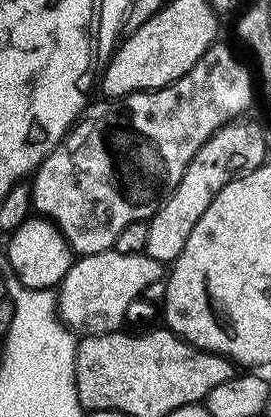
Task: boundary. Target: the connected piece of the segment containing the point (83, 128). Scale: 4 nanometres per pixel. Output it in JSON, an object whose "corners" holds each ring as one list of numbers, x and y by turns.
{"corners":[[216,42,212,44,209,50,205,50,205,54,201,54,197,66,193,66,193,70,189,70,189,74,177,78,177,82,173,82,169,86,158,88,152,92,135,92,132,96,126,96,120,100,99,98,96,104,88,103,83,109,83,115,79,117,77,123,67,133,64,140,40,162,38,168,35,169,30,177,31,204,39,211,36,213,40,217,50,220,52,224,59,227,59,233,67,240,67,245,71,248,72,253,79,256,88,256,89,254,110,252,114,249,117,242,117,234,121,234,121,230,125,230,125,226,129,226,138,220,146,222,151,219,152,214,171,195,171,191,175,189,177,182,181,182,189,162,193,162,193,154,197,154,197,150,201,150,201,146,205,146,207,139,217,130,221,130,225,125,240,119,246,113,243,111,250,106,251,99,254,96,255,92,251,89,250,70,235,57,235,52,229,45]]}

